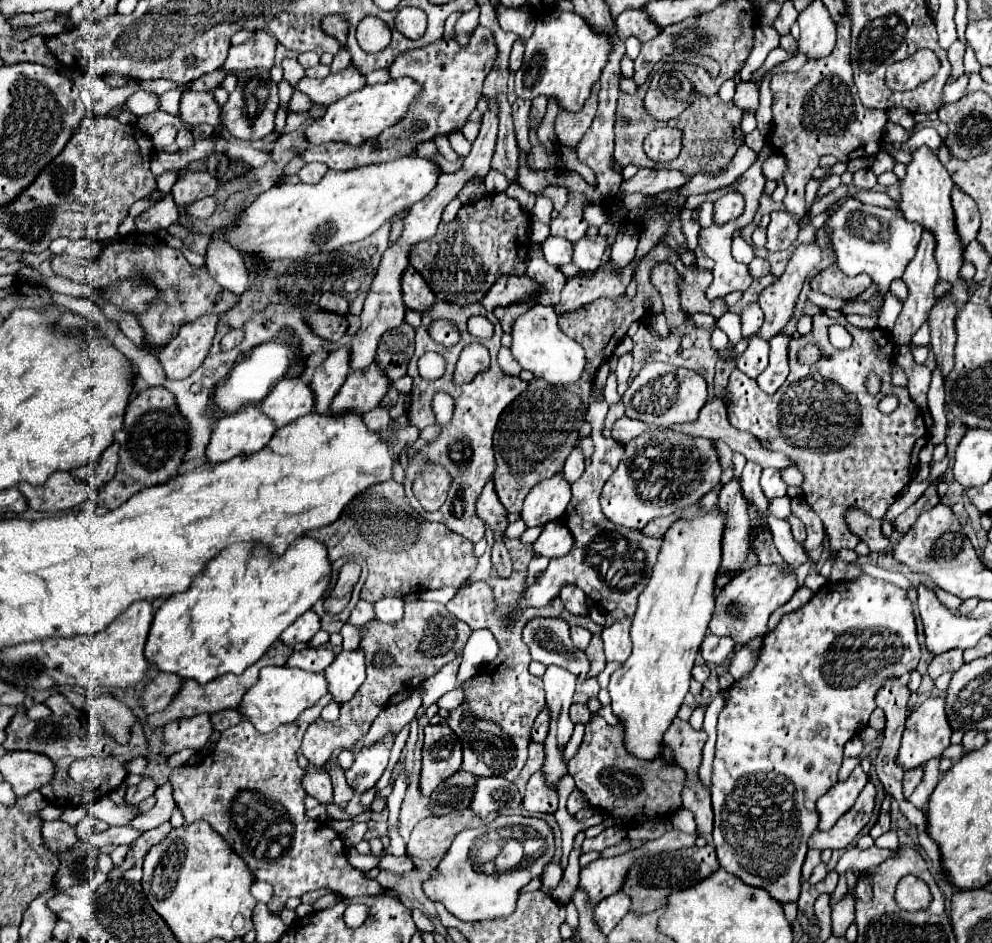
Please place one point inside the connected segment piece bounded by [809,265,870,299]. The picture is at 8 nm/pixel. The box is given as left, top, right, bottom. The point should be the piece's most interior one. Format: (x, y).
(831, 281)

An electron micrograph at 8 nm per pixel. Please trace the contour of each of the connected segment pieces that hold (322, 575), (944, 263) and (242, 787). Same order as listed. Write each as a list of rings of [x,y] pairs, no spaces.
[[[314,537],[296,539],[282,557],[264,551],[264,547],[254,543],[236,543],[204,565],[202,573],[194,579],[192,589],[176,593],[164,601],[154,615],[144,655],[148,661],[152,659],[160,671],[176,673],[182,679],[196,679],[198,683],[208,683],[224,673],[240,675],[266,653],[266,649],[296,621],[296,617],[312,609],[328,589],[330,575],[332,561],[328,559],[328,551],[324,551],[324,543]]]
[[[920,147],[918,151],[912,153],[912,157],[914,161],[908,165],[906,177],[902,181],[900,211],[904,213],[904,219],[908,219],[910,223],[920,223],[924,231],[932,231],[932,235],[936,235],[936,263],[940,271],[938,279],[948,281],[952,285],[946,291],[946,295],[952,299],[952,303],[960,313],[964,309],[964,303],[968,301],[968,283],[960,277],[960,267],[964,263],[964,241],[956,231],[956,221],[954,221],[954,211],[950,201],[954,183],[948,171],[944,171],[938,157],[928,147]]]
[[[324,695],[318,705],[304,711],[296,721],[270,733],[258,733],[248,719],[242,719],[242,723],[220,735],[216,749],[196,769],[184,765],[176,767],[170,775],[174,801],[182,809],[186,823],[198,819],[208,821],[242,855],[256,879],[274,887],[276,897],[268,907],[272,913],[284,909],[288,897],[302,897],[314,889],[326,889],[344,899],[384,893],[384,887],[376,879],[366,877],[364,871],[348,863],[342,835],[324,829],[304,809],[308,795],[300,785],[304,771],[298,767],[296,751],[308,725],[332,701],[332,695]]]

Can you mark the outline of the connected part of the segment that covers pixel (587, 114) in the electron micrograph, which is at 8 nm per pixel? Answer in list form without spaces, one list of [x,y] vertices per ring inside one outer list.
[[[590,95],[588,101],[584,103],[584,107],[572,115],[572,111],[560,111],[556,117],[556,137],[560,143],[576,147],[576,143],[582,139],[582,135],[586,133],[586,129],[590,127],[594,115],[596,115],[596,105],[598,105],[598,97]]]

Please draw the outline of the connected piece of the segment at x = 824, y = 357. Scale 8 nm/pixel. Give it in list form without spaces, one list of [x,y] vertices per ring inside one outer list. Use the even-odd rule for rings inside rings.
[[[826,313],[814,315],[814,329],[808,337],[792,339],[790,343],[790,375],[784,381],[784,385],[774,393],[774,395],[764,395],[758,391],[756,381],[750,381],[742,371],[734,369],[728,381],[728,421],[736,429],[752,433],[762,447],[770,451],[780,451],[788,455],[794,465],[802,471],[804,481],[802,481],[802,495],[804,501],[812,507],[812,511],[822,519],[824,529],[830,539],[830,549],[832,557],[836,557],[836,551],[842,547],[854,549],[856,543],[860,541],[856,535],[848,531],[848,525],[844,523],[844,511],[850,511],[850,507],[856,507],[864,513],[868,513],[874,519],[880,519],[888,507],[894,503],[896,495],[908,485],[912,479],[916,467],[918,467],[918,455],[922,447],[928,443],[928,427],[920,415],[918,405],[912,401],[908,387],[894,387],[892,385],[892,363],[894,363],[894,343],[888,337],[884,329],[860,329],[844,321],[844,317],[838,319],[848,333],[852,335],[852,345],[848,349],[836,349],[832,347],[828,339],[828,327],[834,325],[836,319],[828,317]],[[806,345],[816,345],[820,347],[820,359],[812,365],[804,365],[798,359],[800,349]],[[870,373],[876,373],[882,379],[882,387],[876,395],[868,393],[866,389],[866,379]],[[886,393],[896,393],[900,397],[900,407],[884,415],[878,411],[878,401]]]

